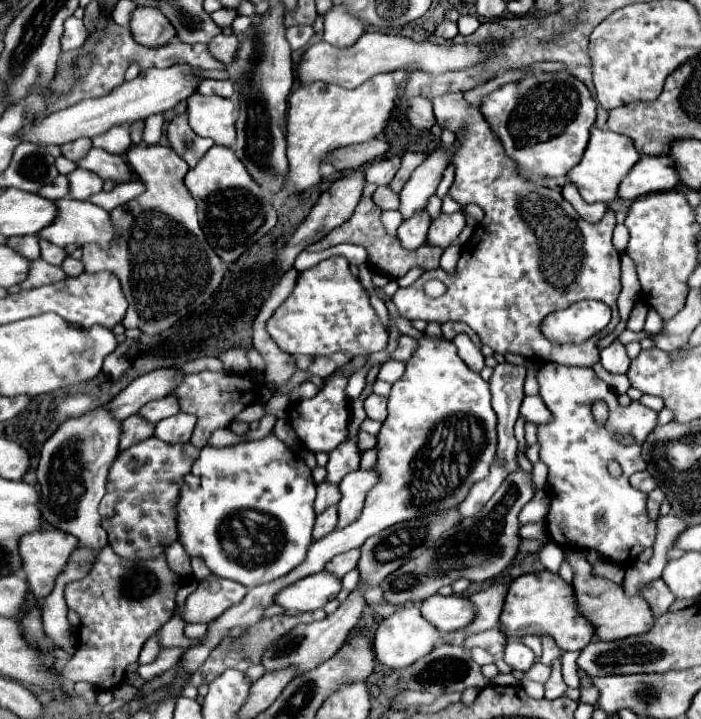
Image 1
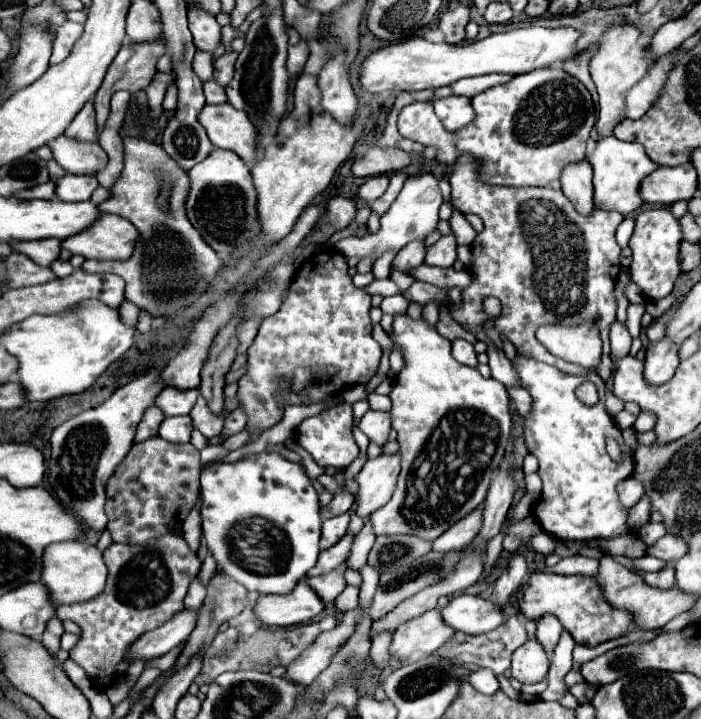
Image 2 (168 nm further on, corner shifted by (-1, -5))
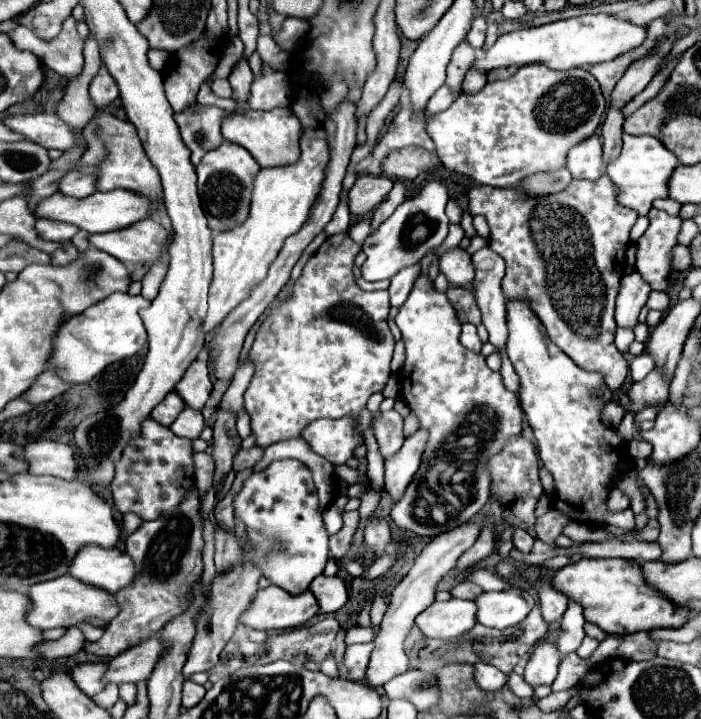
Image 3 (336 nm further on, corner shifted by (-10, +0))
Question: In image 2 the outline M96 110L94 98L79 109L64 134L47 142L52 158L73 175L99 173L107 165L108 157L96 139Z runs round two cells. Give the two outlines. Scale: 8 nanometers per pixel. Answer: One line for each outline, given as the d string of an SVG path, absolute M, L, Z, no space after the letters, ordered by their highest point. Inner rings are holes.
M94 98L79 109L75 118L67 126L65 134L67 137L77 138L80 141L93 142L96 139L96 110L94 108Z
M64 133L52 142L47 142L46 146L51 149L52 158L65 173L92 175L107 165L107 154L97 141L80 141Z

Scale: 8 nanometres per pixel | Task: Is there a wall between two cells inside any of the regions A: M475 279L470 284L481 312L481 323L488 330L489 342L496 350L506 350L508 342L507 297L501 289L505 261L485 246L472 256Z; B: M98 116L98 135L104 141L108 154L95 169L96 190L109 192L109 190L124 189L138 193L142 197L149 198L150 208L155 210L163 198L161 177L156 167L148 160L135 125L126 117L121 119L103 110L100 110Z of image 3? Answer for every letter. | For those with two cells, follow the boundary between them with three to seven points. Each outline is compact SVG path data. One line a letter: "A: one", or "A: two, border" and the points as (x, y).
A: one
B: one

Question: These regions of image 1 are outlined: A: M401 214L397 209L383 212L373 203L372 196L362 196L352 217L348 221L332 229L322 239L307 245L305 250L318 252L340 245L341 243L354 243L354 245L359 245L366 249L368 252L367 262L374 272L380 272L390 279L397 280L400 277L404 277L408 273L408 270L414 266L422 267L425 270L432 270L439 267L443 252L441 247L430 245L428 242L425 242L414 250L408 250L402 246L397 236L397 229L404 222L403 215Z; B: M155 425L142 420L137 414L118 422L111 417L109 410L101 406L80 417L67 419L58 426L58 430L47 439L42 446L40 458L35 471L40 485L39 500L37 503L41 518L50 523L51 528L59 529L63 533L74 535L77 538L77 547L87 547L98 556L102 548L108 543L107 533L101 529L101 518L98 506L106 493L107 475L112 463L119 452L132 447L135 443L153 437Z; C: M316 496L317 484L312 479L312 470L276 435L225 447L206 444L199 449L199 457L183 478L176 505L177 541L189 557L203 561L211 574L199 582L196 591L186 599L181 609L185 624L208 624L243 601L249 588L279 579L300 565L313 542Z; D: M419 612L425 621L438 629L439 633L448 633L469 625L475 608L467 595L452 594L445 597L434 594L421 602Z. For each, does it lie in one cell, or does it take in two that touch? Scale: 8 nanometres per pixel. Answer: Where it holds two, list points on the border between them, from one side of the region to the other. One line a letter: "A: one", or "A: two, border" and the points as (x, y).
A: two, border (382, 211), (379, 216), (381, 224), (391, 234), (396, 235)
B: two, border (121, 422), (117, 444), (119, 451)
C: two, border (211, 574), (235, 580), (248, 588)
D: one

